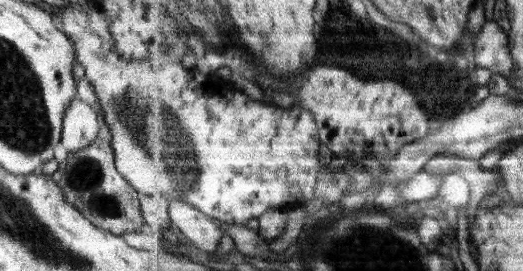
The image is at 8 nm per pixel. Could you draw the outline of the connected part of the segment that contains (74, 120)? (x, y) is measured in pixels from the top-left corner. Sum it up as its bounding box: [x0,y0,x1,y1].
[60,97,99,152]

